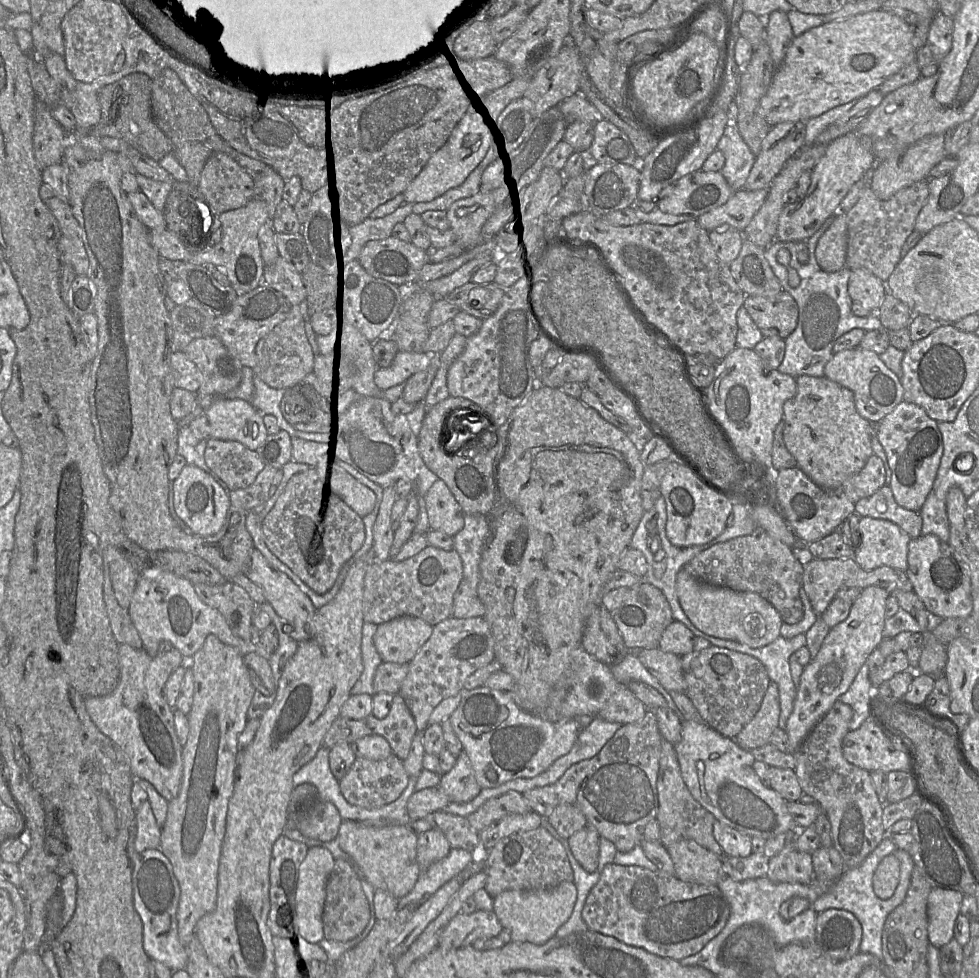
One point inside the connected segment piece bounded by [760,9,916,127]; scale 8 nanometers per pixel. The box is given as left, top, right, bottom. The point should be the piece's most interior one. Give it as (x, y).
(832, 64)

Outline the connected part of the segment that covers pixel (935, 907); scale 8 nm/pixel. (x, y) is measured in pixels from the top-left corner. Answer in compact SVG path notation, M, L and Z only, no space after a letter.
M932 888L927 899L928 939L941 948L954 938L955 921L960 914L963 893Z

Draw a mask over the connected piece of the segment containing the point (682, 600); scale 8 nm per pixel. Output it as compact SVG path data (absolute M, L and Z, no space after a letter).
M681 569L676 579L679 603L693 625L710 636L736 641L751 648L761 648L776 640L784 623L776 608L754 592L740 592L715 587L695 579Z

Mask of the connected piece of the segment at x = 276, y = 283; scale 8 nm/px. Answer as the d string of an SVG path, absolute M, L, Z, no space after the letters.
M276 258L269 266L264 265L262 281L293 304L305 300L306 290L300 273L293 264L283 258Z

